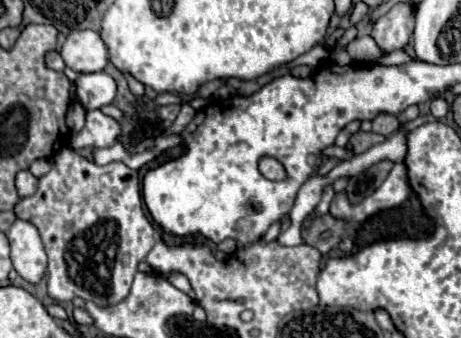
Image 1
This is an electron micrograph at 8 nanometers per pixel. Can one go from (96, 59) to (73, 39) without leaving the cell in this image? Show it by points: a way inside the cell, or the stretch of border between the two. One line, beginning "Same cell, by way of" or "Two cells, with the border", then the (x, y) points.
Same cell, by way of (86, 45)

